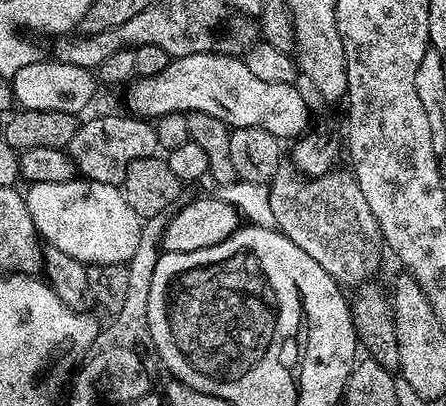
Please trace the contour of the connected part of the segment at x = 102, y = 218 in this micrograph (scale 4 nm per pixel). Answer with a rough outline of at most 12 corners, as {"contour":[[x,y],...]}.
{"contour":[[29,184],[34,229],[85,265],[129,264],[144,221],[119,186]]}

